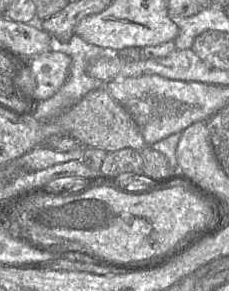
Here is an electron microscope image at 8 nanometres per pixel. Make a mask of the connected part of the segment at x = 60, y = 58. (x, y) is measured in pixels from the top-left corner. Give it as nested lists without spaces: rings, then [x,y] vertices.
[[[49,51],[28,58],[30,60],[30,78],[28,88],[24,91],[31,93],[37,101],[44,101],[65,84],[72,64],[70,56],[63,52]]]

